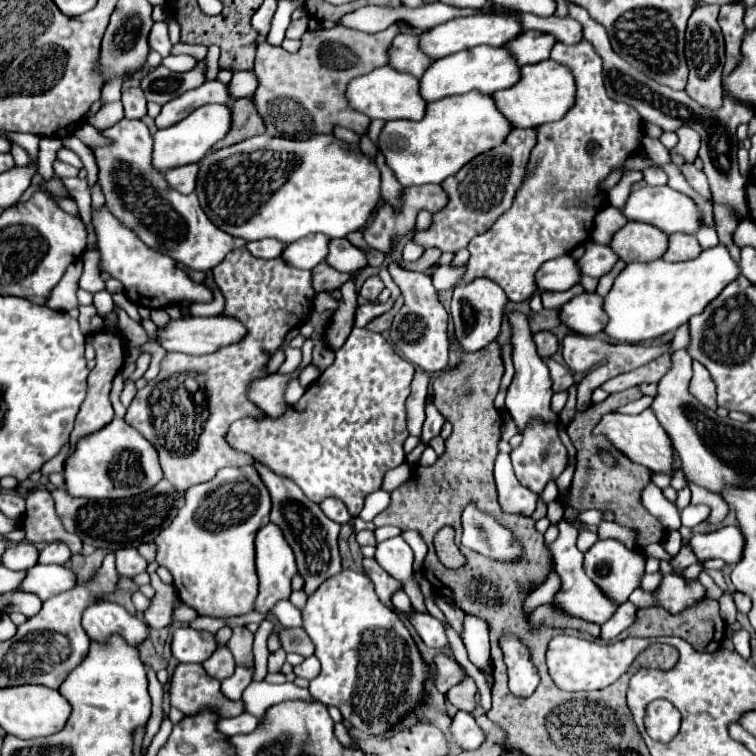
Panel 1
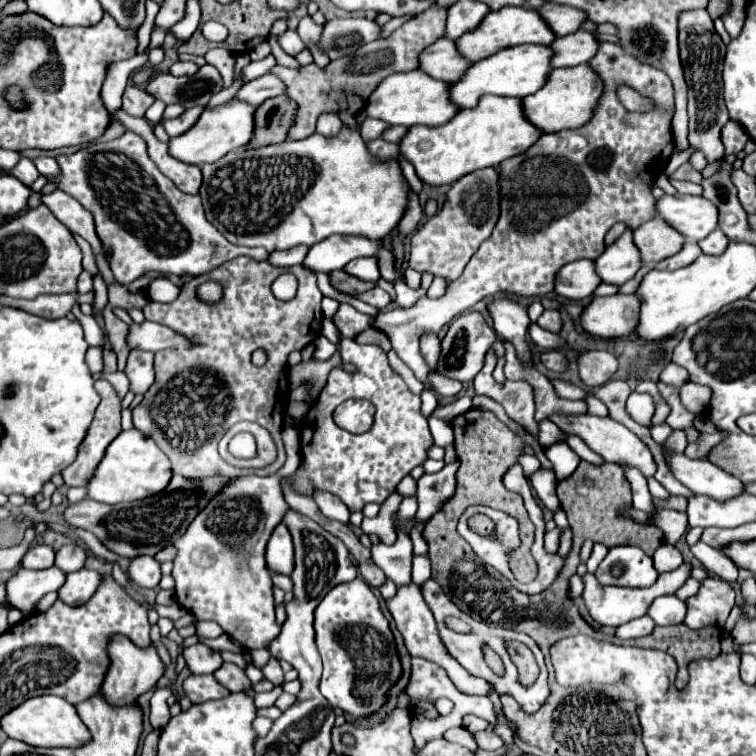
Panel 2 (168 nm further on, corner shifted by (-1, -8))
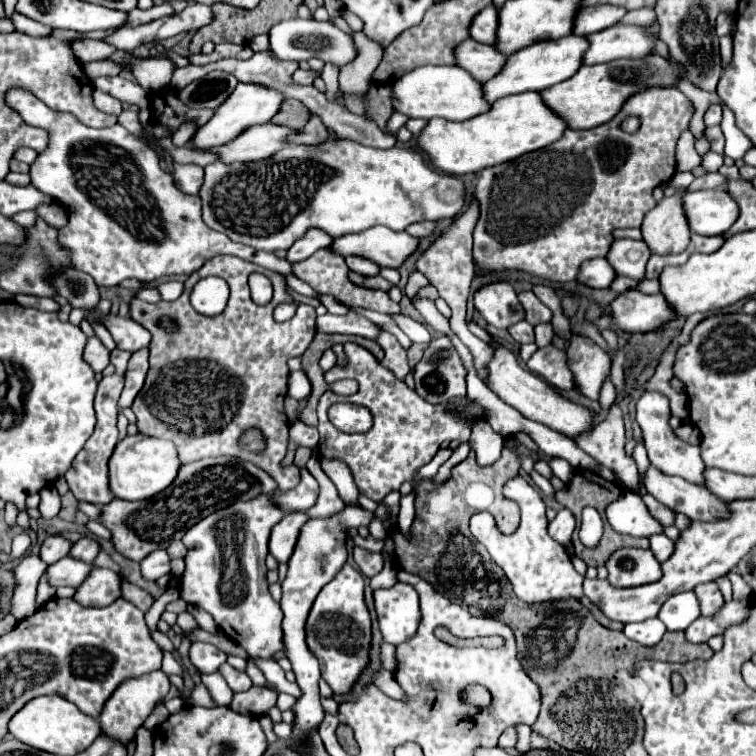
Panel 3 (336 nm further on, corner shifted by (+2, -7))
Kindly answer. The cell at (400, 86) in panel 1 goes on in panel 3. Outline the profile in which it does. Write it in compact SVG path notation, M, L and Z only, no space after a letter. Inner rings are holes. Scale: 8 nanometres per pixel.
M426 66L414 68L412 72L400 76L392 82L392 108L394 112L406 114L408 118L424 118L430 120L434 116L444 120L456 120L456 116L464 116L466 120L478 116L490 108L486 100L482 100L482 84L470 78L458 66Z

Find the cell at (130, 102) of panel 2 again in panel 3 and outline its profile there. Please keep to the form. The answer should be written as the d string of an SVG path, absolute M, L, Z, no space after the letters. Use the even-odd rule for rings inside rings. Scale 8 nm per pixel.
M110 76L110 78L96 78L94 86L114 98L118 98L124 104L132 104L140 110L150 108L150 92L146 92L140 84L130 82L120 76Z

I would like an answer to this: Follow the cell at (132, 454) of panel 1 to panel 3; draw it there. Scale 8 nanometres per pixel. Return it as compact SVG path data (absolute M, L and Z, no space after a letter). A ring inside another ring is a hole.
M144 434L136 436L126 436L122 438L108 462L108 478L110 478L110 492L114 498L120 500L144 500L150 498L162 488L170 486L174 476L178 474L180 460L176 454L176 448L170 440L160 440L160 438L150 438Z

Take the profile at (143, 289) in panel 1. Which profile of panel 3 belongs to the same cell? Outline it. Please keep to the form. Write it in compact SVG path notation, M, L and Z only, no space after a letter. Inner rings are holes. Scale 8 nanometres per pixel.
M164 280L156 284L162 300L176 300L182 294L182 282L180 280Z

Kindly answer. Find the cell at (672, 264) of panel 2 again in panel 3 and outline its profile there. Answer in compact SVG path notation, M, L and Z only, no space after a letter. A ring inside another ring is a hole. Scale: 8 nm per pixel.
M682 252L682 254L674 254L674 256L658 256L652 254L648 264L646 264L646 278L658 278L658 274L666 268L666 266L682 266L686 260L690 258L690 252Z

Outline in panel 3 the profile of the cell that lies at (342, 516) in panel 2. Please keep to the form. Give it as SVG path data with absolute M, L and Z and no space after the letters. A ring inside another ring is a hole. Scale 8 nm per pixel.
M300 468L300 484L290 492L274 492L274 500L278 500L282 508L298 512L314 506L318 500L318 492L320 488L316 478L308 472L308 468Z

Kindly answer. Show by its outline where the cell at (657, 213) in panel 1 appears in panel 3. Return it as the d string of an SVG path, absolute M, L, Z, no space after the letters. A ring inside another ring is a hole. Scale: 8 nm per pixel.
M714 188L714 190L700 190L700 192L692 192L688 190L684 194L684 212L690 224L690 230L694 234L702 234L702 236L718 236L724 234L734 220L738 218L738 206L736 202L730 198L730 194L724 188Z

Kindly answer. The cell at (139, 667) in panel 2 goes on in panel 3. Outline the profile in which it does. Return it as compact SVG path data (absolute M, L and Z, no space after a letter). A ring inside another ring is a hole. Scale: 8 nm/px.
M154 670L154 672L142 674L138 678L126 678L116 688L116 692L112 692L112 696L106 700L106 704L102 708L102 714L98 718L102 732L116 738L116 740L122 740L124 744L128 744L134 738L136 728L140 728L144 724L144 720L154 710L154 704L158 700L162 700L168 694L168 690L170 690L170 680L162 670Z

